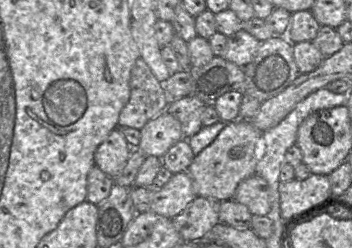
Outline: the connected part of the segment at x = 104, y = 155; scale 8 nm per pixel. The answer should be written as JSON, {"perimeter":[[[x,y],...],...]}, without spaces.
{"perimeter":[[[116,128],[96,149],[95,165],[110,178],[115,178],[125,167],[132,149],[122,133]]]}

